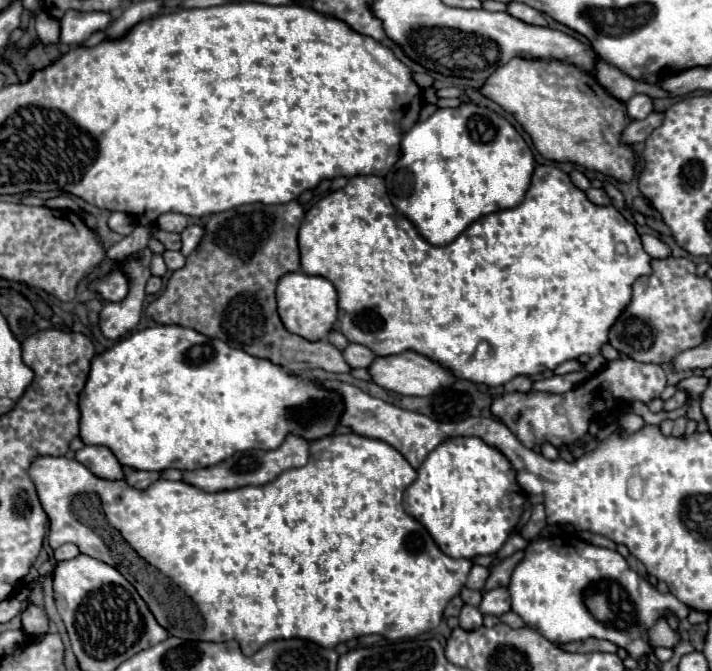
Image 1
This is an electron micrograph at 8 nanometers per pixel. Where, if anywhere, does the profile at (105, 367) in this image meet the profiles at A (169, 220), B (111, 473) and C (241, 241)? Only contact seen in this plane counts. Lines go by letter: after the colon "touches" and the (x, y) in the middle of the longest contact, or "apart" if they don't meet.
A: apart
B: touches (110, 450)
C: touches (232, 346)

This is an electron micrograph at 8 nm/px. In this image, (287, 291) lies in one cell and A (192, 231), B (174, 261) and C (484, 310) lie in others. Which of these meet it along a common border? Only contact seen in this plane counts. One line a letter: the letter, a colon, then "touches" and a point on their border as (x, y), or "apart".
A: apart
B: apart
C: touches (334, 288)

